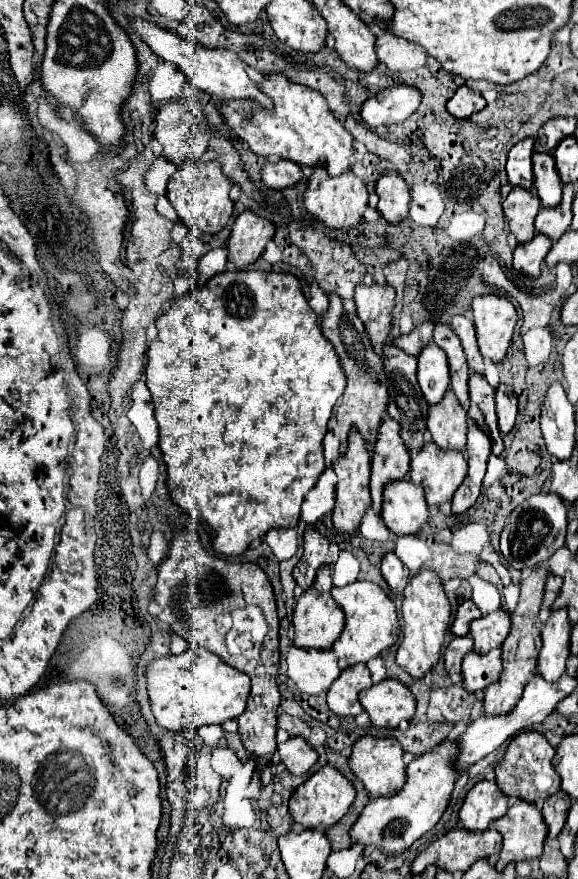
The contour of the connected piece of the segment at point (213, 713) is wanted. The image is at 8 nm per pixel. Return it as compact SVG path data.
M192 646L184 654L152 660L146 668L148 696L156 724L166 730L190 730L238 718L250 694L250 676L222 662L206 648Z

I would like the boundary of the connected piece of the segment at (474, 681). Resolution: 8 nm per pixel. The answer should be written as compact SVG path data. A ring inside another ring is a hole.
M494 648L486 656L480 656L478 652L470 652L464 656L462 662L462 676L464 676L464 686L470 692L484 690L488 684L494 684L500 680L502 672L502 652L500 648Z

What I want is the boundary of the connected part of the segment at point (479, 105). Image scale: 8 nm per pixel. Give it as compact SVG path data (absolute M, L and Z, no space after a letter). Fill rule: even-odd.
M460 86L456 94L448 100L448 112L456 118L470 118L474 112L480 112L486 106L486 100L472 92L468 86Z

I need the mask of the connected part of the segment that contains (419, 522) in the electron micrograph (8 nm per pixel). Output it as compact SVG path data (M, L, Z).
M408 480L388 484L384 488L382 520L394 534L418 534L428 522L424 490Z

